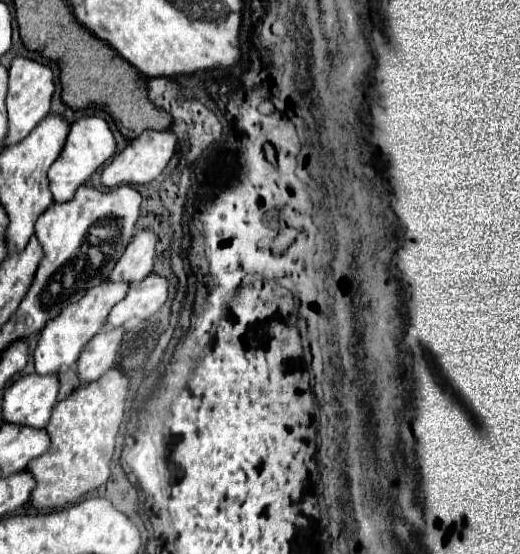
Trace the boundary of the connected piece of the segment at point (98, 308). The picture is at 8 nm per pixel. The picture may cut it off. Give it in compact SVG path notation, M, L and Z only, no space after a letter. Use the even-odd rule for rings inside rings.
M102 281L100 285L86 291L86 295L82 299L78 299L76 303L70 303L70 307L66 307L58 317L50 319L50 323L46 323L46 327L40 331L38 347L34 349L36 373L40 373L40 375L58 373L62 367L76 365L76 361L80 357L80 351L102 329L102 325L108 319L108 313L126 295L128 289L130 289L130 283Z

